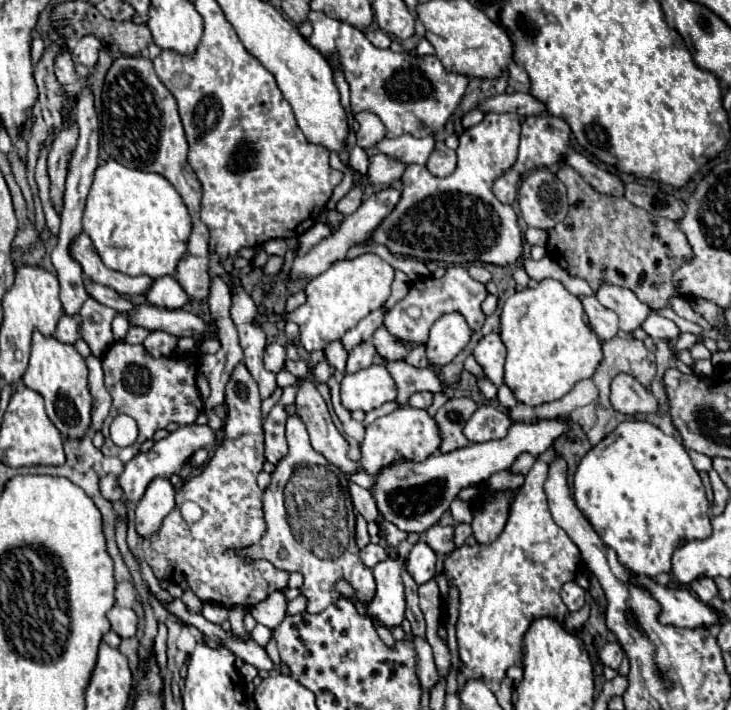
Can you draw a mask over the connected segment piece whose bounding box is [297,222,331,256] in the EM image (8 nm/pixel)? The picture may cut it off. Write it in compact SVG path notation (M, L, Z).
M317 222L315 226L311 226L311 228L299 238L299 250L297 250L297 254L301 256L301 254L309 252L309 248L313 248L313 246L315 246L317 242L321 242L325 236L329 236L329 232L331 232L331 228L329 228L327 224Z

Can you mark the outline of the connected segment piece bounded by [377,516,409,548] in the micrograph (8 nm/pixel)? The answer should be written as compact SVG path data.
M379 516L379 520L377 520L377 524L379 524L379 534L381 534L381 546L399 546L399 542L403 542L403 540L407 540L407 532L403 532L403 530L399 530L395 524L391 524L391 522L387 522L383 516Z

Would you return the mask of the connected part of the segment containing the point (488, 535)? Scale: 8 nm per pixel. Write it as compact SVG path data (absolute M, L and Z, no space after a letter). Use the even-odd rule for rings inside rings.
M497 492L495 500L489 504L483 504L471 522L473 536L477 544L491 544L503 530L507 516L509 516L509 506L511 506L513 494L503 494Z

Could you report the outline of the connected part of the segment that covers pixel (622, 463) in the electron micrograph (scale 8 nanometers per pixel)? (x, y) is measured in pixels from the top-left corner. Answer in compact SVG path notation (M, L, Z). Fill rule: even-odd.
M647 420L621 422L581 458L575 472L573 498L601 540L611 546L621 564L625 564L637 576L651 578L655 574L669 572L671 556L679 546L689 540L703 540L711 532L705 486L699 472L693 468L685 446L675 436L663 434Z

